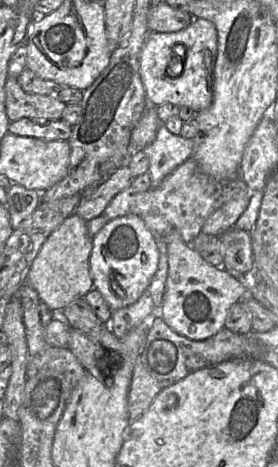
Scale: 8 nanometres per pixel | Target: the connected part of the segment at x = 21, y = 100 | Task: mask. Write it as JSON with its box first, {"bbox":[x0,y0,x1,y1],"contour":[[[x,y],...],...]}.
{"bbox":[5,76,67,122],"contour":[[[8,76],[5,95],[6,114],[10,122],[22,118],[60,120],[67,106],[51,96],[25,92],[16,77]]]}

